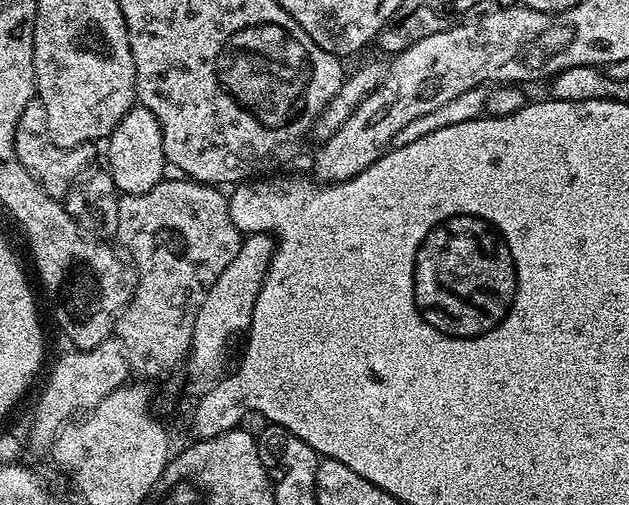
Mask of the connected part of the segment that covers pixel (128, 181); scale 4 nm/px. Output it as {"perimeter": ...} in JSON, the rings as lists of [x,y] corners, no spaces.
{"perimeter":[[[136,105],[119,121],[106,146],[105,166],[115,182],[116,191],[123,194],[144,194],[164,181],[163,137],[153,112],[149,112],[141,105]]]}

